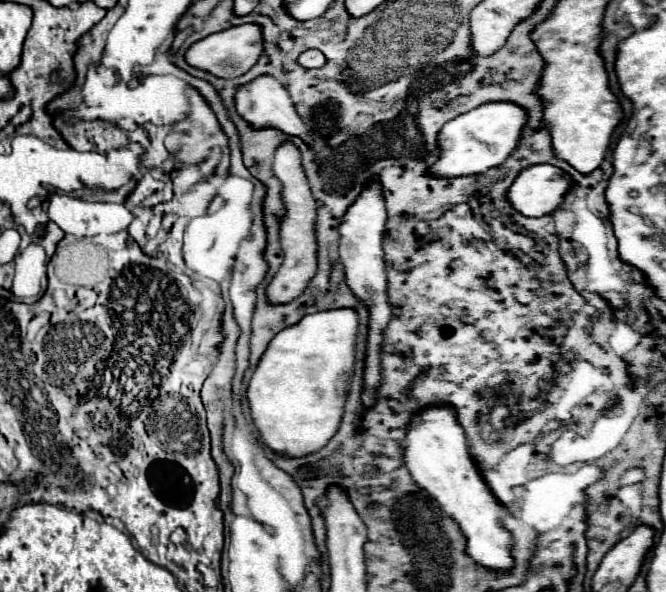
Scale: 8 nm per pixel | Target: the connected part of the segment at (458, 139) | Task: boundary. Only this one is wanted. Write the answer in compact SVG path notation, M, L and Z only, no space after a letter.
M486 102L466 114L444 124L438 142L442 156L430 168L432 174L442 178L482 174L492 166L500 166L520 144L522 130L528 124L528 112L516 102Z

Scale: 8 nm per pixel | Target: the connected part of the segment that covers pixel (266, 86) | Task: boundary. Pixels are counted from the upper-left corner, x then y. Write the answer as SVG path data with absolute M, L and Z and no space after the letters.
M258 76L246 86L240 86L236 92L236 110L254 128L278 128L286 134L296 134L302 136L306 142L310 142L310 132L302 122L302 118L298 116L288 90L272 76Z

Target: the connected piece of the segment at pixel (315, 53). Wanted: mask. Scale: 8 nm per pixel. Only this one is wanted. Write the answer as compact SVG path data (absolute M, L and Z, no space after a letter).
M308 50L298 58L298 62L306 68L322 68L326 64L326 56L320 50Z

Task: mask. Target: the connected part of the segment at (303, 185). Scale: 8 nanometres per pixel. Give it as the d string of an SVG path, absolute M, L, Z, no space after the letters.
M286 140L284 144L280 144L280 148L276 150L274 156L274 174L280 178L284 190L282 190L282 198L286 202L286 216L282 220L282 228L280 228L280 242L282 242L282 250L284 250L284 262L280 266L280 270L276 272L274 280L268 286L268 298L274 304L286 304L290 300L294 300L296 296L300 296L306 286L310 284L310 280L314 278L316 270L318 270L318 242L316 242L316 200L310 192L306 174L304 174L304 166L302 166L302 156L300 150L294 142Z

